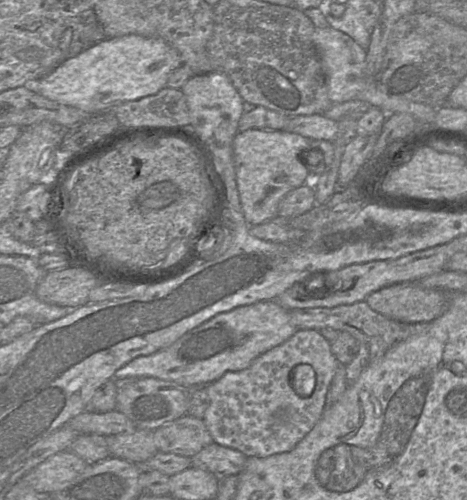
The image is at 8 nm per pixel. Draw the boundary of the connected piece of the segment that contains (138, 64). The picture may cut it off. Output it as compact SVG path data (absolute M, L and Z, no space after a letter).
M129 34L95 43L30 86L50 100L88 113L101 113L114 104L157 93L166 87L169 74L180 65L178 51L165 40Z

